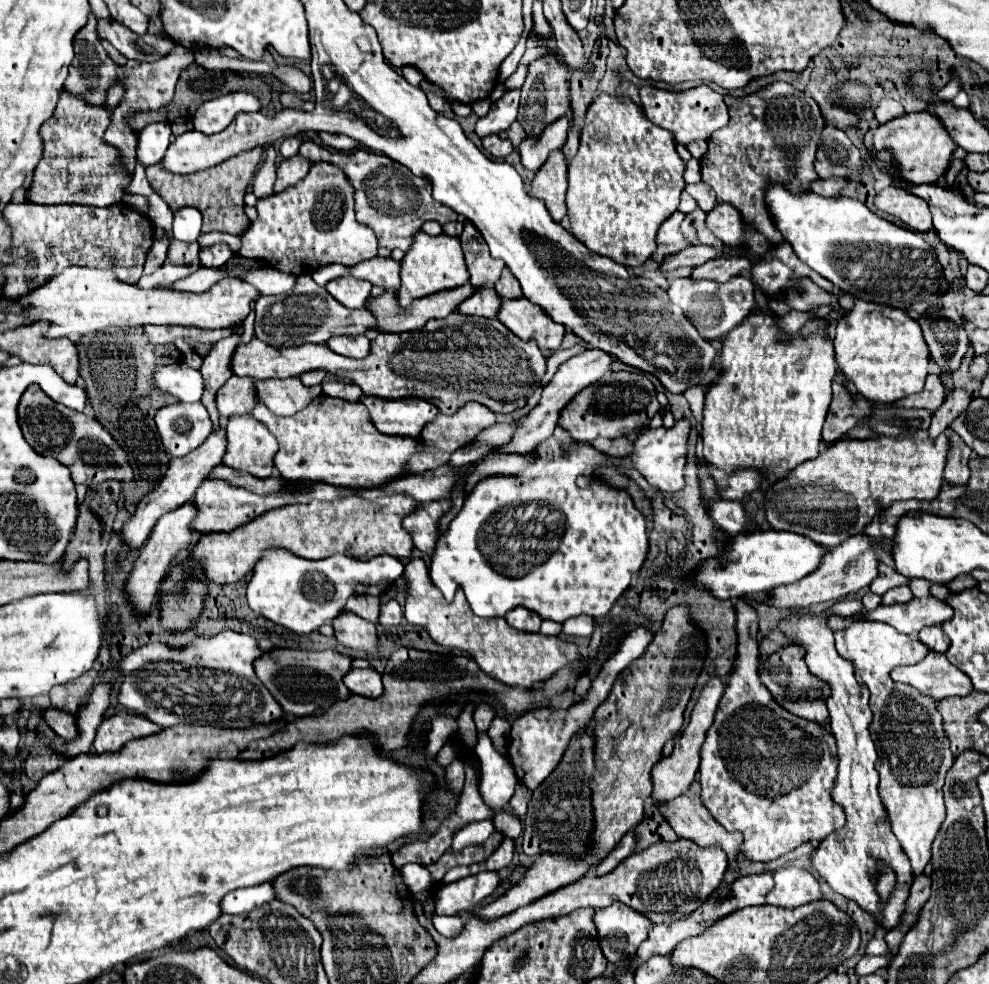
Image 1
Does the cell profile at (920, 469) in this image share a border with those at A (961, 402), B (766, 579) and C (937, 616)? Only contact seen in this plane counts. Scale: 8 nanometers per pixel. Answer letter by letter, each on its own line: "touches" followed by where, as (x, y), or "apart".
A: touches (935, 437)
B: touches (798, 533)
C: apart

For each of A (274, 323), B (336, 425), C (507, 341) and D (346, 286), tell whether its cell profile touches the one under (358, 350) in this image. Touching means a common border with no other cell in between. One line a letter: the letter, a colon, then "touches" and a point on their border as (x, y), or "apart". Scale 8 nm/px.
A: touches (346, 335)
B: apart
C: touches (347, 355)
D: apart

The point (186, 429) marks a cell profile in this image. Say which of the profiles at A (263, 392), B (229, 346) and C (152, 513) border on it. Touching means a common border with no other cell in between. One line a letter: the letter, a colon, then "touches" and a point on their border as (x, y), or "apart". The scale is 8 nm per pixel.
A: apart
B: touches (208, 414)
C: touches (195, 449)

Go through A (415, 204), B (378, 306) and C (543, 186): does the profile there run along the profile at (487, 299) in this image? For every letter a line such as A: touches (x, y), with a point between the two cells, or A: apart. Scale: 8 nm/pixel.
A: apart
B: touches (466, 298)
C: apart

